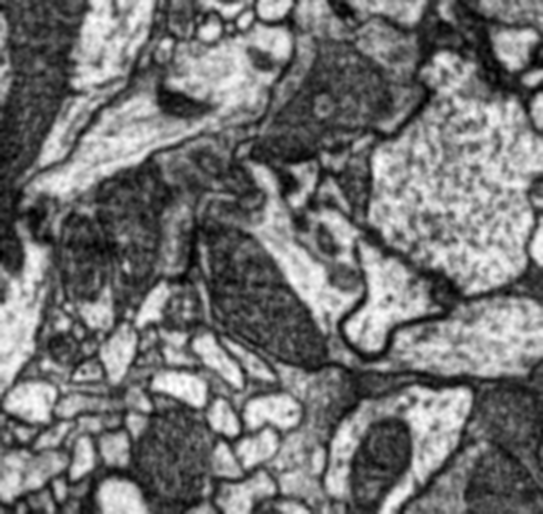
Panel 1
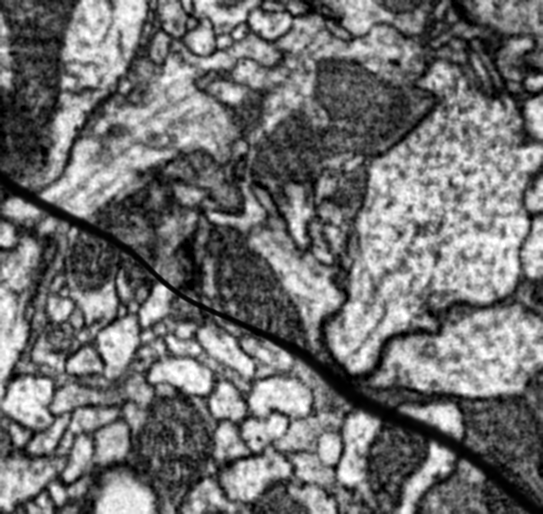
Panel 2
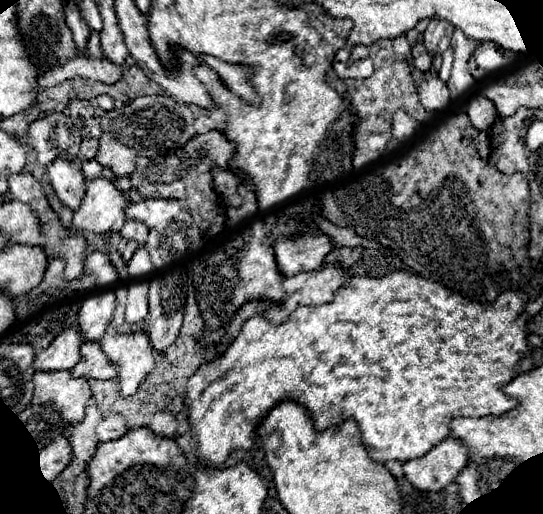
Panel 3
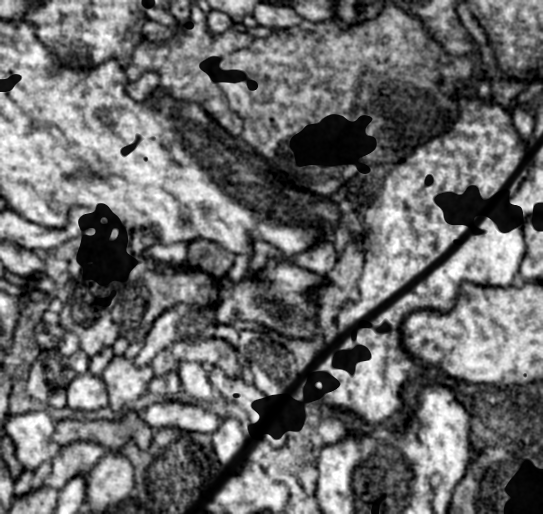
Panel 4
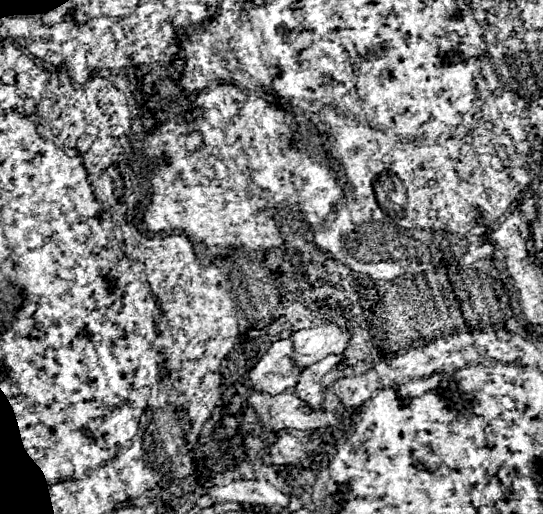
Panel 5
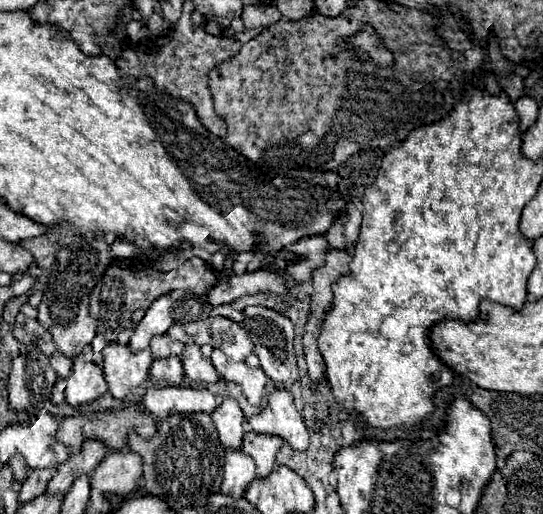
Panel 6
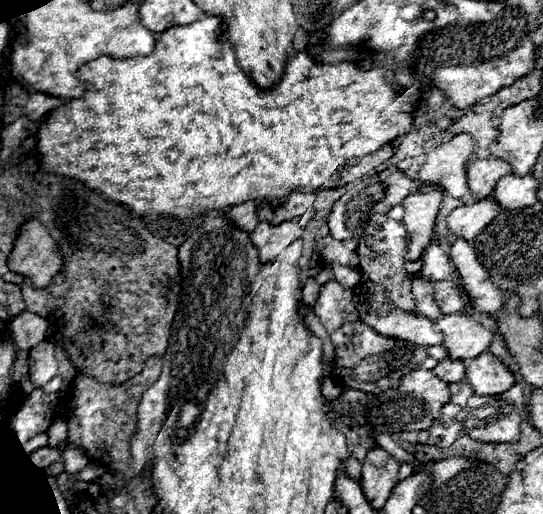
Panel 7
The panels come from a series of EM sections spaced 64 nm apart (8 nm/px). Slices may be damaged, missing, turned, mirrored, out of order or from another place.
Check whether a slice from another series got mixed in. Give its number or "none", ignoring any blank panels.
5

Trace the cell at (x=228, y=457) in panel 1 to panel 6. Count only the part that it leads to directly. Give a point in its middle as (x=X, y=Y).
(x=239, y=471)

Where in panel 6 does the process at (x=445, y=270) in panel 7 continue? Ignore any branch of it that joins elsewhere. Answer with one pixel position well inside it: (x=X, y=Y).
(x=198, y=370)

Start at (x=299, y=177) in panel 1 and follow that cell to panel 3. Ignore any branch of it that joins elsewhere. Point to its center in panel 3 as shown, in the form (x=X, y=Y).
(x=296, y=256)

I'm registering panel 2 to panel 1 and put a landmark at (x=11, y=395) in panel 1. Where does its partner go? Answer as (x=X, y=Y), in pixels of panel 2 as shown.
(x=6, y=384)

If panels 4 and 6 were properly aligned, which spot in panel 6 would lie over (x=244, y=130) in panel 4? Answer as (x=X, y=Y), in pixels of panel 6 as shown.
(x=227, y=138)

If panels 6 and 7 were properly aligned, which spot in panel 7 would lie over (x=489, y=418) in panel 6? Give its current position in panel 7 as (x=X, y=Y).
(x=326, y=17)

